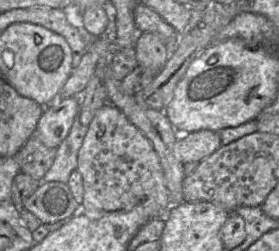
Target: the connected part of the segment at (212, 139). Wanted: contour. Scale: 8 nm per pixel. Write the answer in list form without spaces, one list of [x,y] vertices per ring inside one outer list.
[[[204,129],[178,139],[174,144],[174,154],[183,164],[200,162],[221,146],[219,132]]]

